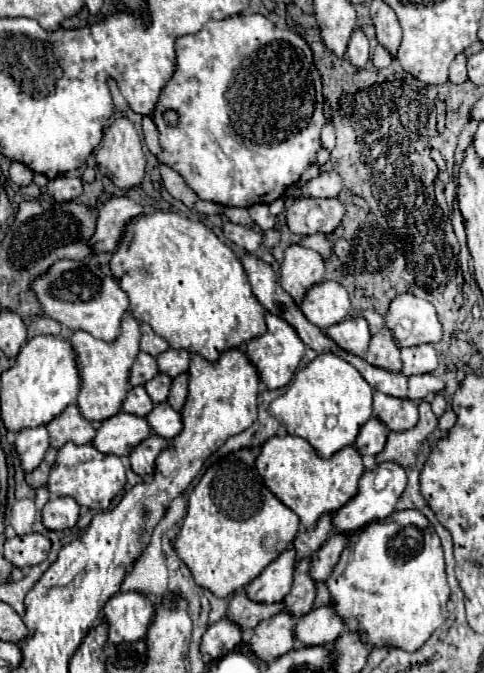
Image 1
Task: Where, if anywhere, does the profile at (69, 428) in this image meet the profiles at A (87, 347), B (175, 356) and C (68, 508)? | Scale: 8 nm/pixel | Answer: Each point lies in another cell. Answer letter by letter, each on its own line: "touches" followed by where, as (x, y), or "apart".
A: touches (82, 415)
B: apart
C: apart

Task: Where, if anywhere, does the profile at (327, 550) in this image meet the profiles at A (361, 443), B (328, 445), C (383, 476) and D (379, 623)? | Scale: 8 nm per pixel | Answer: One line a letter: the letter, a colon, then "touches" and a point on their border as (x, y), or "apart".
A: apart
B: apart
C: touches (342, 534)
D: touches (331, 573)

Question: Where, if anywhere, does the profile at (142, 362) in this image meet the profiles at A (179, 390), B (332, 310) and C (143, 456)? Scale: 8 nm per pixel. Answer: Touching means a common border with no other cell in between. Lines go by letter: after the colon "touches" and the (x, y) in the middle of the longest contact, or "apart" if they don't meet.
A: apart
B: apart
C: apart

